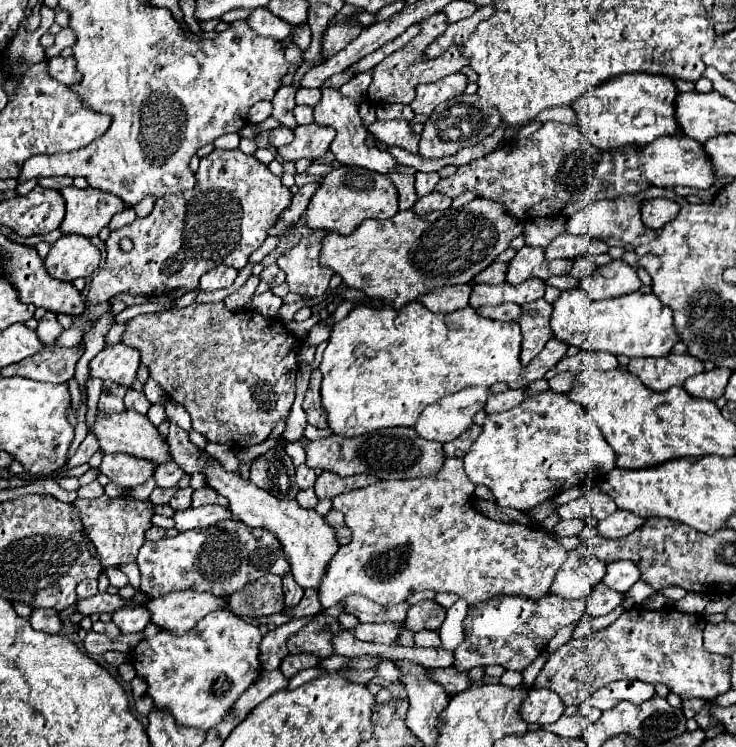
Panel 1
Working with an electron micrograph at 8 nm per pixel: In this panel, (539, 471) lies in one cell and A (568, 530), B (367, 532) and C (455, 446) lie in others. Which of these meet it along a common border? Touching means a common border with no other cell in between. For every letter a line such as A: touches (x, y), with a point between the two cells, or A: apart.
A: apart
B: touches (467, 474)
C: touches (473, 443)

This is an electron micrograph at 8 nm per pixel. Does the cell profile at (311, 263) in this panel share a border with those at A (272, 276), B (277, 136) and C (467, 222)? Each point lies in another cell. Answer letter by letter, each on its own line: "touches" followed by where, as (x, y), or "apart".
A: touches (282, 270)
B: apart
C: touches (319, 255)

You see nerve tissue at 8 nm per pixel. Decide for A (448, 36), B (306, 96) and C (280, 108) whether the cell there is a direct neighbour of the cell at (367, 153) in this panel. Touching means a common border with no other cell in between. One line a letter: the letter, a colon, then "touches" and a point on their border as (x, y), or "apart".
A: apart
B: touches (319, 100)
C: apart

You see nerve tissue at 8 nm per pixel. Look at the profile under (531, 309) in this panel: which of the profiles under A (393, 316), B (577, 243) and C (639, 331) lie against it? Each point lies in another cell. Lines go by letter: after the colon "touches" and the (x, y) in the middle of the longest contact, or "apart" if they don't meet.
A: touches (520, 344)
B: apart
C: touches (549, 321)

